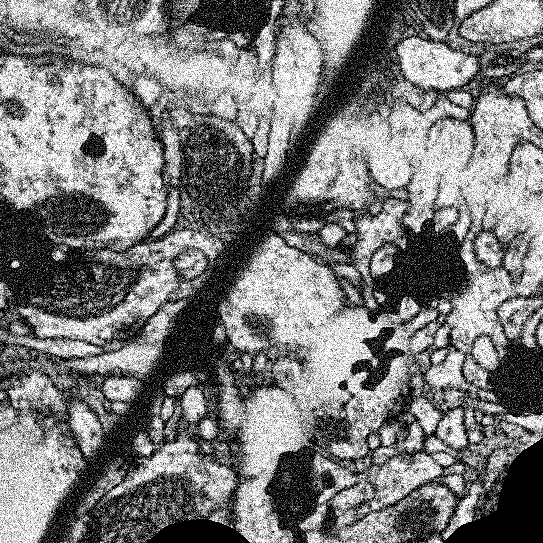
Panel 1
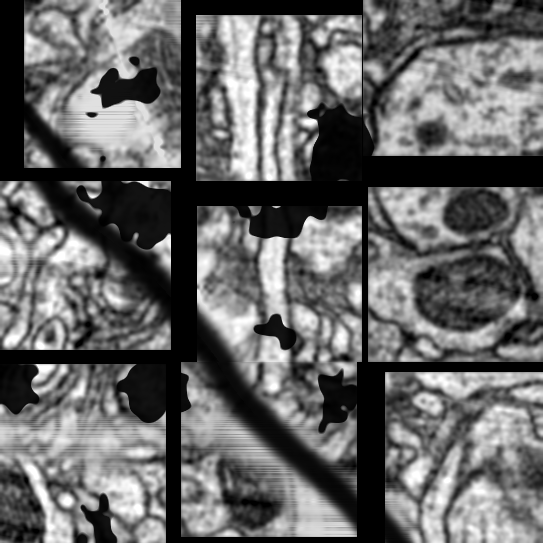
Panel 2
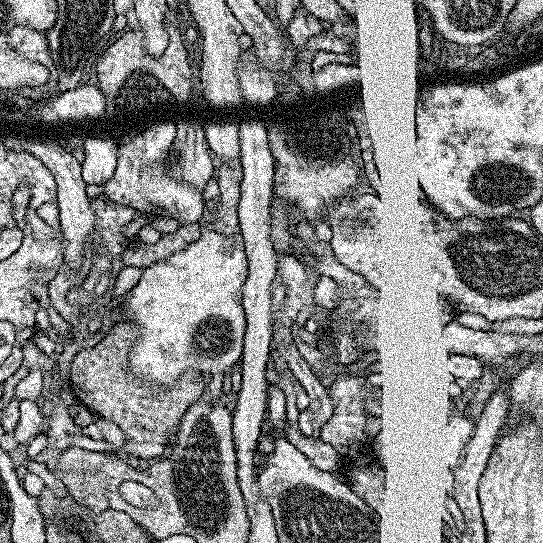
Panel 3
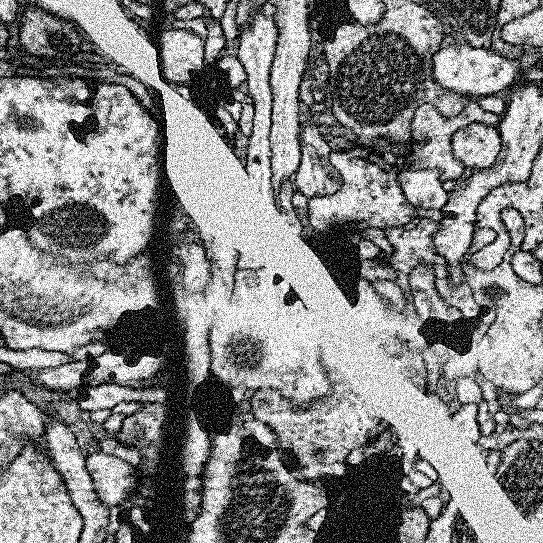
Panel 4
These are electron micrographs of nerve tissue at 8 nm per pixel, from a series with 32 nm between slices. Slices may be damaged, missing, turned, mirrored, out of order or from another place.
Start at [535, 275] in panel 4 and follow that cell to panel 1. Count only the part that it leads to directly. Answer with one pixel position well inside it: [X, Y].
[488, 249]

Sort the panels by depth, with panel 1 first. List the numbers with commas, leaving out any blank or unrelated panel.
1, 4, 3, 2

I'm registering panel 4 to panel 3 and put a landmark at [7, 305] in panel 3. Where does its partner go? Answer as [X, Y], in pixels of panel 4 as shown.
[521, 328]

